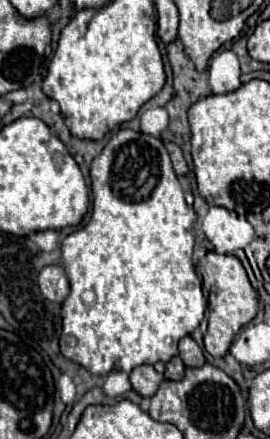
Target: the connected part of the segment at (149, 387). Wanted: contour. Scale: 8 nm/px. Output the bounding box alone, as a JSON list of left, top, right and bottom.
[130,364,164,398]

